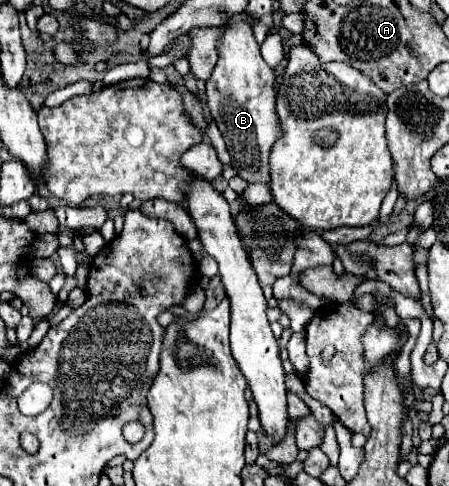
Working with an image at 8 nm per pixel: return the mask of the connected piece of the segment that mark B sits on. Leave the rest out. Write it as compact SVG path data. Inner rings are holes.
M233 23L223 33L219 61L207 81L207 105L223 133L237 175L247 183L269 185L269 155L275 141L283 137L281 121L275 111L275 71L263 61L247 23Z

